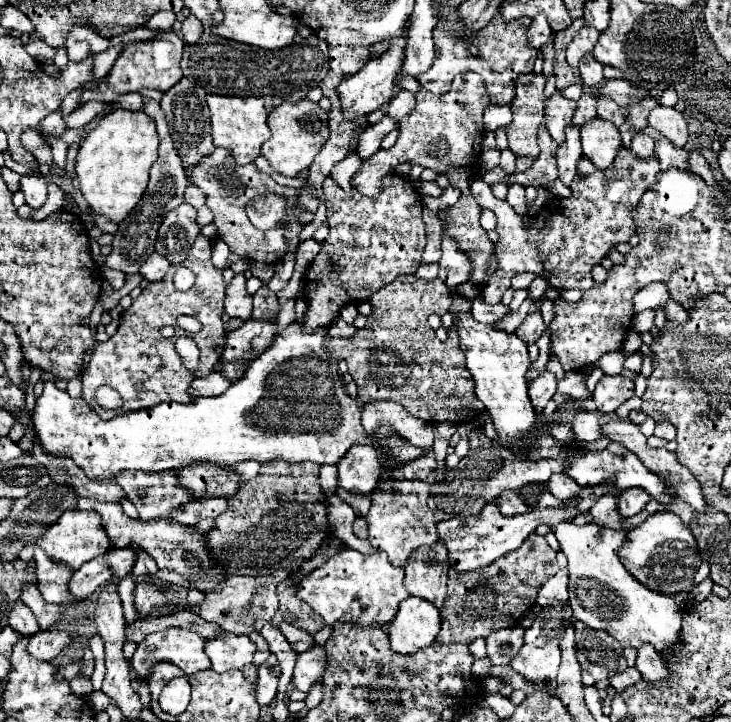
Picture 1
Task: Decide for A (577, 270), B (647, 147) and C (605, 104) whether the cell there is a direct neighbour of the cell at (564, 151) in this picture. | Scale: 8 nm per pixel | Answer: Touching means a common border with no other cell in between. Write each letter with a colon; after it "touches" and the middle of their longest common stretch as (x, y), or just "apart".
A: touches (576, 170)
B: apart
C: apart

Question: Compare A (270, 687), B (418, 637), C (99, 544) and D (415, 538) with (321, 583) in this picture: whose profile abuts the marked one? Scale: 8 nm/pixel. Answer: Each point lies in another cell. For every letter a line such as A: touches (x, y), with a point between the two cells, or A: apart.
A: apart
B: touches (397, 610)
C: apart
D: touches (389, 559)

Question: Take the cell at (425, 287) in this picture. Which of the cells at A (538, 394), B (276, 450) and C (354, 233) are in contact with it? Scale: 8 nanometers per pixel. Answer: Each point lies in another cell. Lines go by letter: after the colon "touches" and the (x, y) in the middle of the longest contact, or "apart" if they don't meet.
A: apart
B: touches (328, 352)
C: touches (389, 283)

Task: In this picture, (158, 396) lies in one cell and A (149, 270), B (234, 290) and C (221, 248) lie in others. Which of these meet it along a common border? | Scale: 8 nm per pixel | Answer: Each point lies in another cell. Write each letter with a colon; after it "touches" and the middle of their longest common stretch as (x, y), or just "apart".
A: touches (162, 277)
B: touches (224, 299)
C: touches (211, 258)

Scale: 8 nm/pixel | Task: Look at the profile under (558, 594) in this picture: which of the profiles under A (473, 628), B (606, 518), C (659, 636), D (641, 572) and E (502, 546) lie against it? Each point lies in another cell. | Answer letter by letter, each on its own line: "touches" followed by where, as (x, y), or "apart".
A: touches (543, 585)
B: apart
C: touches (567, 585)
D: apart
E: apart

